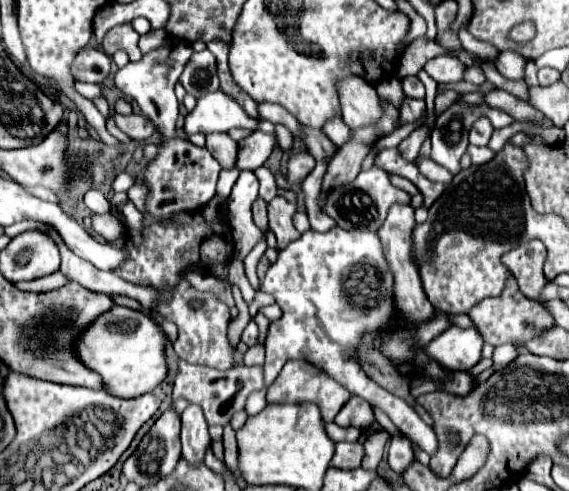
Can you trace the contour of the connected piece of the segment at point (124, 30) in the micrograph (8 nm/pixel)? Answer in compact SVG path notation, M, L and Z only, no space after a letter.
M121 24L121 26L115 26L107 36L105 36L105 40L103 40L103 50L109 54L109 56L113 56L113 52L117 50L117 48L123 48L123 50L127 50L127 54L131 56L131 54L137 54L137 52L141 52L139 48L137 48L137 40L139 40L139 34L131 28L131 24Z

